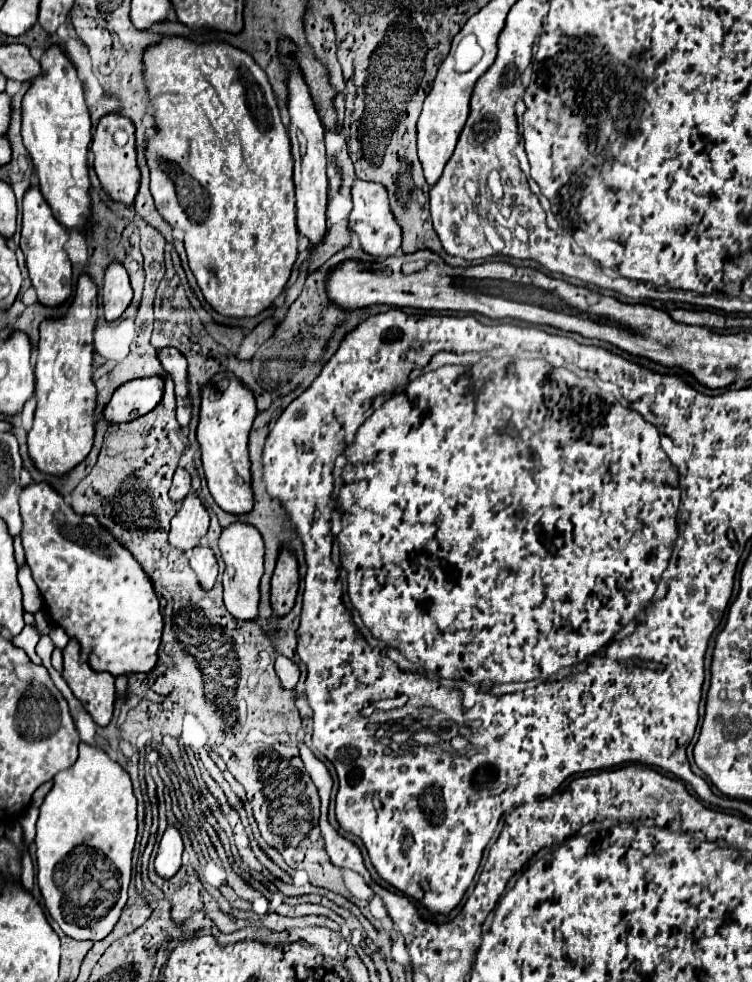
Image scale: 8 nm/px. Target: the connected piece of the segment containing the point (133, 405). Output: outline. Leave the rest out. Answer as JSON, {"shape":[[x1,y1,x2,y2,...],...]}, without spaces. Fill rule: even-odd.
{"shape":[[157,376,125,382,113,392,111,402,103,410,103,418,109,424,131,422,147,414,151,408,155,408,161,396,163,396,163,380]]}

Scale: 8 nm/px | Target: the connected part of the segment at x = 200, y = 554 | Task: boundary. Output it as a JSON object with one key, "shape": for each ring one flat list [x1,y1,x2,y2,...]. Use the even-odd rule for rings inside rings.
{"shape":[[197,546,195,550,191,550,191,568,199,578,199,584,203,590,211,590,217,578,217,560,213,556,213,552,209,550,209,546]]}

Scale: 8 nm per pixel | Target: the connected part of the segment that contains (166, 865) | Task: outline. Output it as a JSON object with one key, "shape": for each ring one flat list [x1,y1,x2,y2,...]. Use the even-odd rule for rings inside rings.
{"shape":[[167,828,163,838,161,838,161,844,159,844,159,850,157,850,157,856,155,856,155,872,169,880,177,874,177,870,181,868,181,854,183,854,183,842,181,842,181,834,177,828]]}

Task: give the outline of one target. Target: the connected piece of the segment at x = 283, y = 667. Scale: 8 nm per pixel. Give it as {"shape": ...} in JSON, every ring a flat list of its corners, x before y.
{"shape":[[277,656,275,660,275,672,281,680,281,688,283,690,293,690,297,680,299,680,299,668,285,656]]}

